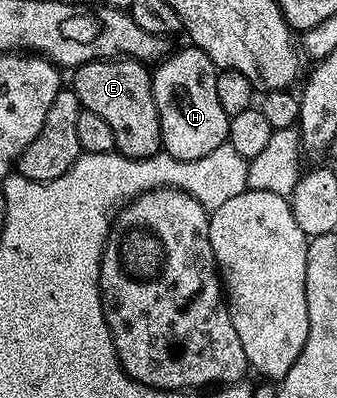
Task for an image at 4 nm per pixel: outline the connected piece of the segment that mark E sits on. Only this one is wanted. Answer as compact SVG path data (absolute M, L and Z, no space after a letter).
M132 57L120 59L106 59L103 61L88 61L85 65L76 66L71 82L73 94L79 99L82 109L95 111L99 119L107 122L111 127L111 135L115 135L116 152L125 157L150 157L162 148L161 124L159 123L159 111L155 107L155 95L153 94L153 78L148 64L134 61Z

